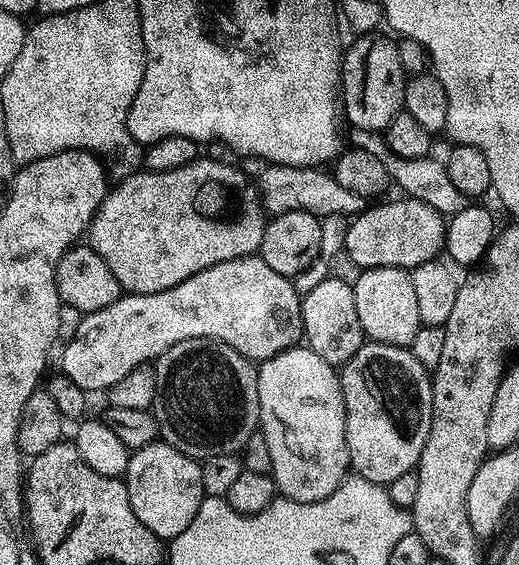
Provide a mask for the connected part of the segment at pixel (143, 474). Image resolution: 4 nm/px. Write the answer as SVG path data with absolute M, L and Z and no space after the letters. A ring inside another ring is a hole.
M156 441L131 452L125 482L129 505L137 513L137 521L158 539L170 541L177 537L197 517L197 509L205 498L201 485L201 463L186 450L178 451L164 441Z

